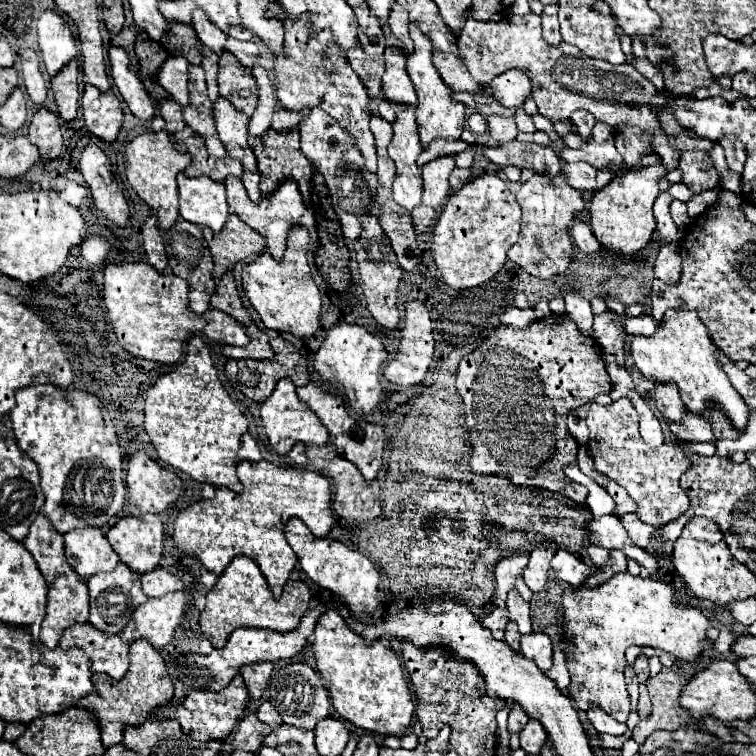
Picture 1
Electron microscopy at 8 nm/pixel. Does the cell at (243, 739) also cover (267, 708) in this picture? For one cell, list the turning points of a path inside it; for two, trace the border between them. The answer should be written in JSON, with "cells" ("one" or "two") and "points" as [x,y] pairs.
{"cells":"two","points":[[255,713],[255,715],[258,717],[258,720],[261,720],[264,724],[268,724],[268,726],[273,729]]}

